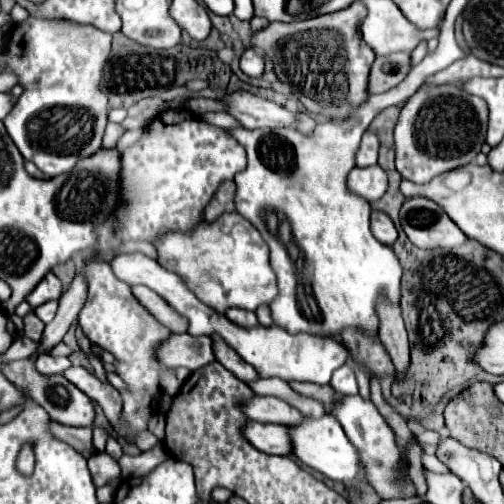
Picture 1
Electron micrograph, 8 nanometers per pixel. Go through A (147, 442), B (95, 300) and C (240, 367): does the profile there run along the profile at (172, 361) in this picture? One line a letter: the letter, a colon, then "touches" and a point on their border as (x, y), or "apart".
A: apart
B: touches (156, 356)
C: touches (212, 348)

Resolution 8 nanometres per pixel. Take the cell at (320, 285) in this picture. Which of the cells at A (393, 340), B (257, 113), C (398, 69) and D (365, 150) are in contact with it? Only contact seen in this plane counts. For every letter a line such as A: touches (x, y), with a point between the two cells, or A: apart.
A: touches (378, 317)
B: touches (266, 127)
C: touches (394, 86)
D: touches (359, 145)

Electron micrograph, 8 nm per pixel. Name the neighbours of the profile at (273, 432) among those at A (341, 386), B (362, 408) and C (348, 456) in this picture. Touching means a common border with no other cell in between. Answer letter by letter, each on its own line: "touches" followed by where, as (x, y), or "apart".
A: apart
B: apart
C: touches (290, 440)

